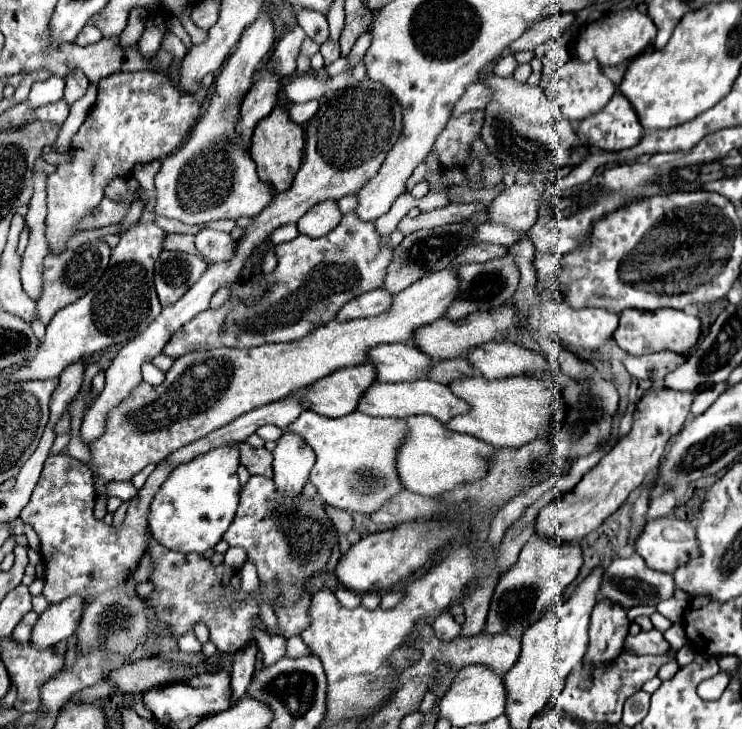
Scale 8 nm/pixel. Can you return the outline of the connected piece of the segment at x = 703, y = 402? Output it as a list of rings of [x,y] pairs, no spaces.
[[[720,382],[708,390],[704,390],[702,394],[696,394],[694,396],[694,402],[692,402],[692,410],[690,410],[690,418],[702,414],[712,402],[716,402],[716,398],[726,390],[726,382]]]

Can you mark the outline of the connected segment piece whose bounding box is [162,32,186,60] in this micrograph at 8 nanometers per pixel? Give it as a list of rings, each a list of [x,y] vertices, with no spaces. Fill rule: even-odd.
[[[166,32],[162,46],[164,46],[166,50],[170,50],[178,60],[180,60],[180,58],[184,58],[184,54],[186,54],[186,46],[184,46],[184,44],[182,44],[182,40],[180,40],[180,38],[176,38],[172,32]]]

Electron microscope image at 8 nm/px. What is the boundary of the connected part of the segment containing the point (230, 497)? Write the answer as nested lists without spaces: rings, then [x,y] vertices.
[[[226,444],[176,466],[150,504],[148,528],[156,542],[176,552],[204,554],[206,550],[214,548],[236,514],[240,494],[240,482],[236,476],[238,464],[236,444]]]

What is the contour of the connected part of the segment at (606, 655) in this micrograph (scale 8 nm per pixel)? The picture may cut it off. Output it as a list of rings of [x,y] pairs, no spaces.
[[[608,598],[598,600],[590,618],[590,646],[584,660],[592,666],[612,662],[624,646],[628,626],[626,610],[618,602],[608,602]]]

